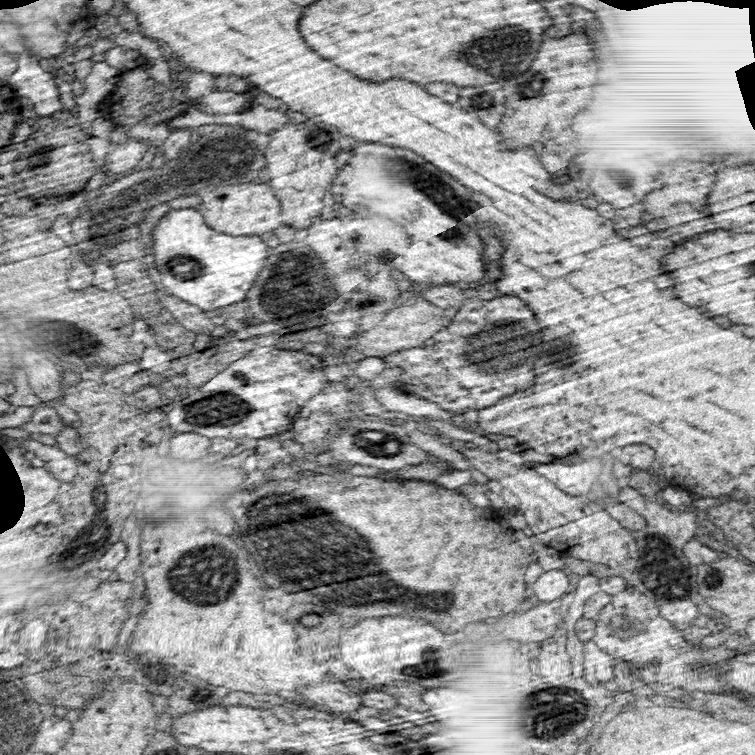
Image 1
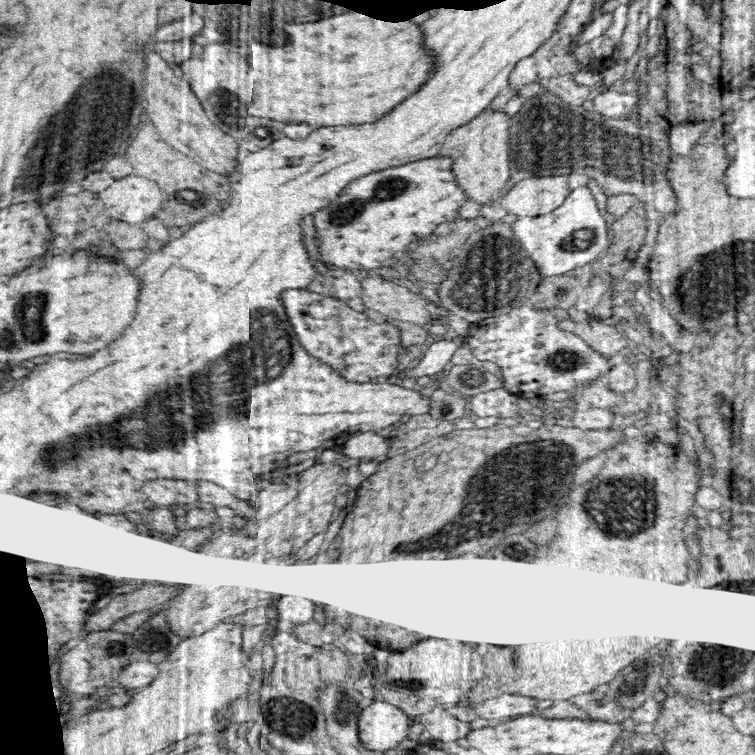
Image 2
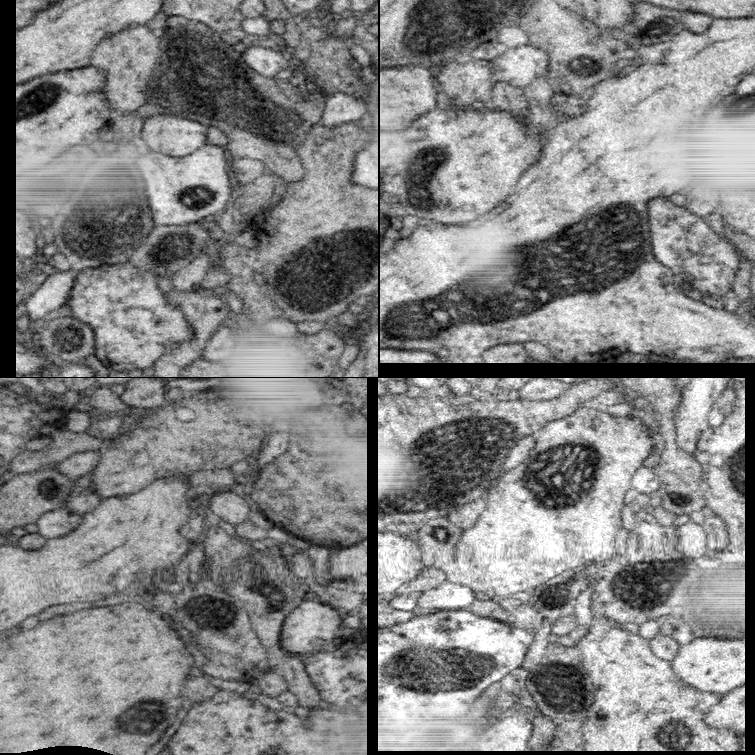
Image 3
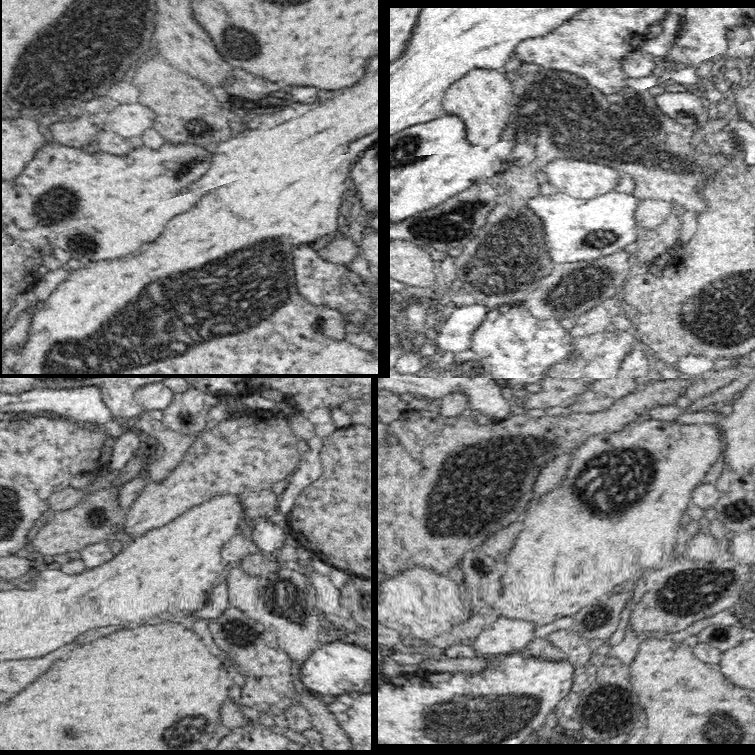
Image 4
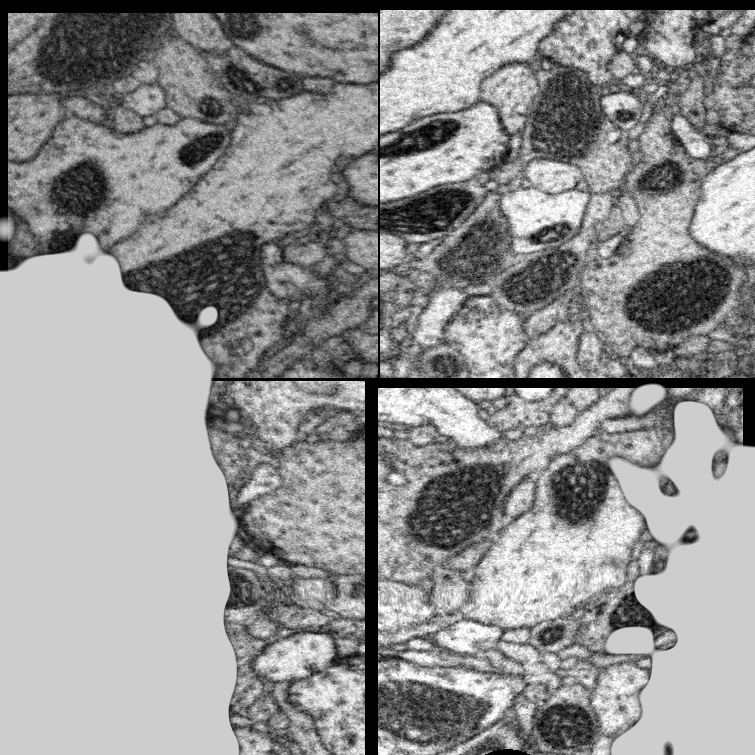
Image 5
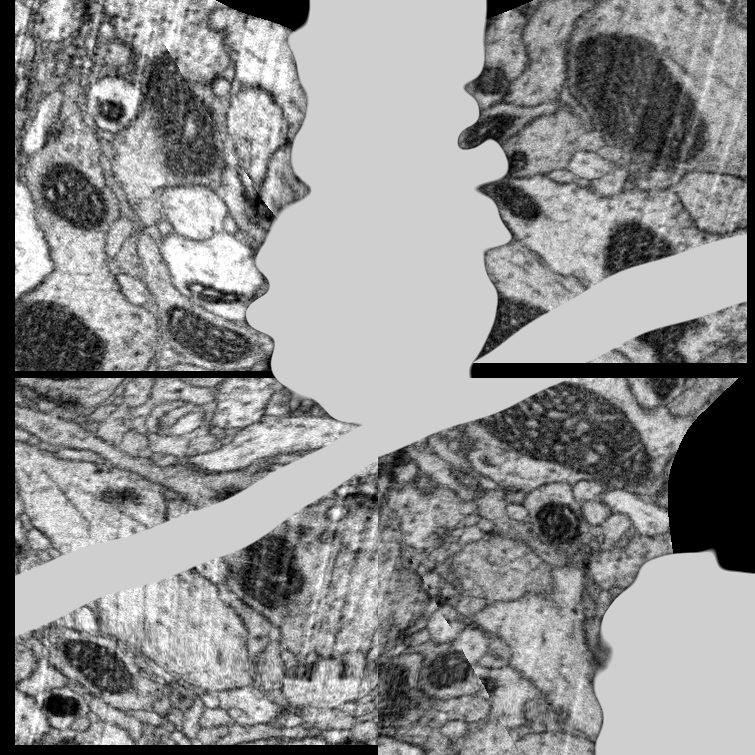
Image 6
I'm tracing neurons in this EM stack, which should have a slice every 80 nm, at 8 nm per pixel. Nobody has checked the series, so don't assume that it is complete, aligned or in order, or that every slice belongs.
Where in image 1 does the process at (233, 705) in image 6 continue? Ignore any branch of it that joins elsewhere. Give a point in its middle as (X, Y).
(332, 698)

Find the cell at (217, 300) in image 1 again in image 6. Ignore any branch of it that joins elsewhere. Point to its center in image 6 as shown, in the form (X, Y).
(220, 277)

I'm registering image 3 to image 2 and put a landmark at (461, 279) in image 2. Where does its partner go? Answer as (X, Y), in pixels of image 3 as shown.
(82, 212)

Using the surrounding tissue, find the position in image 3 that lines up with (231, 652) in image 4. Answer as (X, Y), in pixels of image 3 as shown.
(200, 628)

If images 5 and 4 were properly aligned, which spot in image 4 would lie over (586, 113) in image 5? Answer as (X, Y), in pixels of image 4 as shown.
(629, 110)

